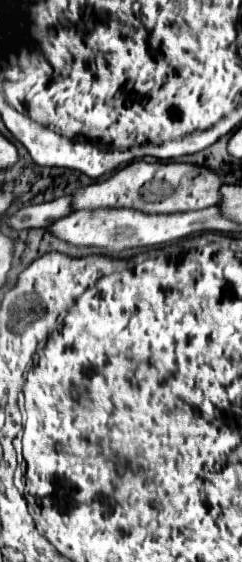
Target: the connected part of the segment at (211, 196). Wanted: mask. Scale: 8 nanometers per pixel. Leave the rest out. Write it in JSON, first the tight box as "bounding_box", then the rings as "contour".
{"bounding_box":[72,162,220,214],"contour":[[[132,162],[126,168],[112,174],[108,180],[78,188],[72,192],[72,212],[96,210],[96,208],[134,208],[144,214],[176,214],[188,210],[202,210],[214,206],[220,200],[218,174],[180,162]]]}

